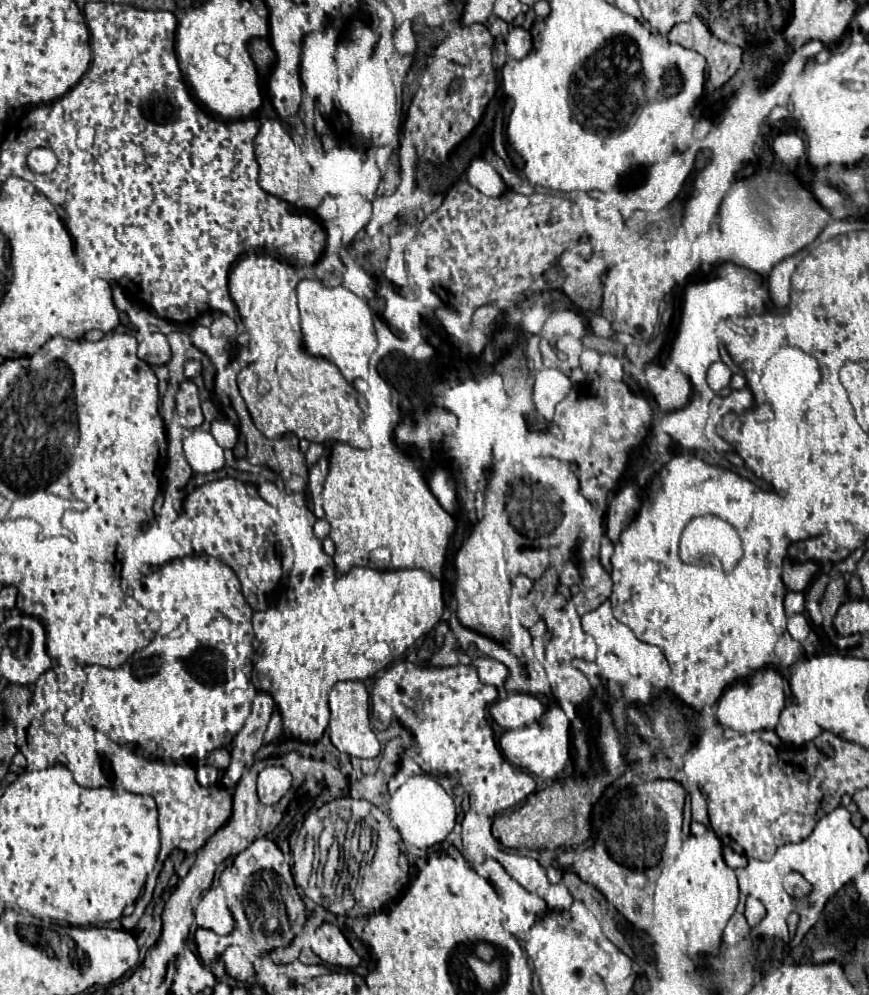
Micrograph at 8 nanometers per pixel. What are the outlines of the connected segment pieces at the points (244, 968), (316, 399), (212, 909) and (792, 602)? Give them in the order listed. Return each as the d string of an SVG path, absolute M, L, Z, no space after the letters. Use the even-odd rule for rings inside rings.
M228 949L222 953L222 961L228 969L228 973L234 977L234 979L248 979L252 975L252 965L250 961L242 955L242 951L238 949Z
M258 255L244 257L232 267L228 291L236 305L240 323L246 327L246 333L260 351L272 351L272 361L264 357L266 361L258 361L258 367L256 363L250 365L250 375L248 371L238 373L238 391L256 429L268 439L294 433L296 437L314 443L340 441L364 449L368 447L368 437L360 429L360 393L342 377L336 365L324 357L310 355L306 347L302 347L296 285L302 281L306 271L308 269L290 265L270 267L270 263ZM270 373L276 375L276 379L262 379Z
M212 887L202 901L198 903L196 911L196 925L210 929L218 935L226 935L234 929L234 917L226 907L226 899L224 899L224 889L222 887Z
M788 591L786 597L784 597L784 603L786 603L786 615L796 615L796 613L804 613L804 607L806 607L806 597L804 593L792 593Z

